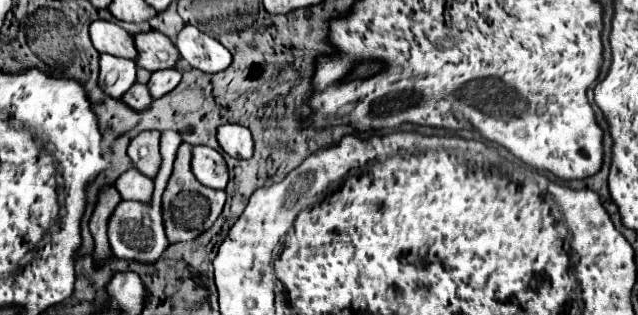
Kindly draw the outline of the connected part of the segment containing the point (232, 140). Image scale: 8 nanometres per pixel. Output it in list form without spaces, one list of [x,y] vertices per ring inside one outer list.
[[[225,124],[219,128],[219,144],[233,158],[251,158],[253,156],[253,138],[245,126]]]

